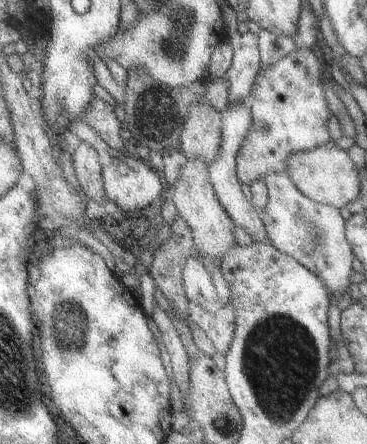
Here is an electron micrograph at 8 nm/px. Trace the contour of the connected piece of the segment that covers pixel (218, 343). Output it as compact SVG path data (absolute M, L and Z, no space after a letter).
M228 302L217 313L208 312L204 307L191 303L189 324L197 324L212 339L216 350L226 356L237 331L237 308Z

